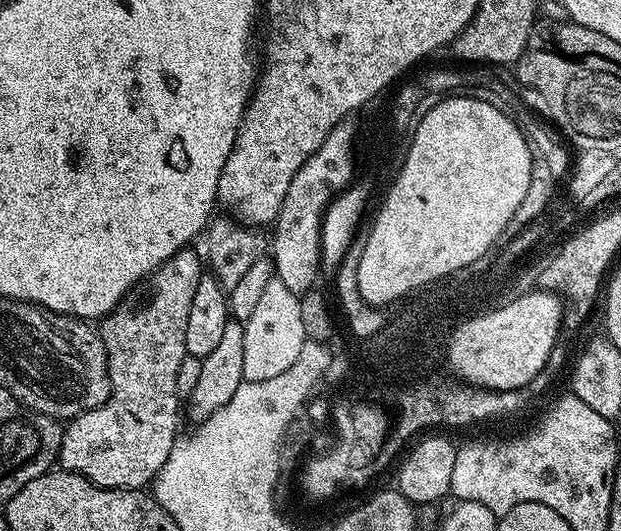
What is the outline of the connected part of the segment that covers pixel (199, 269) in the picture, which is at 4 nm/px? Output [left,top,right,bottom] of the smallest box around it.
[57,249,205,491]

